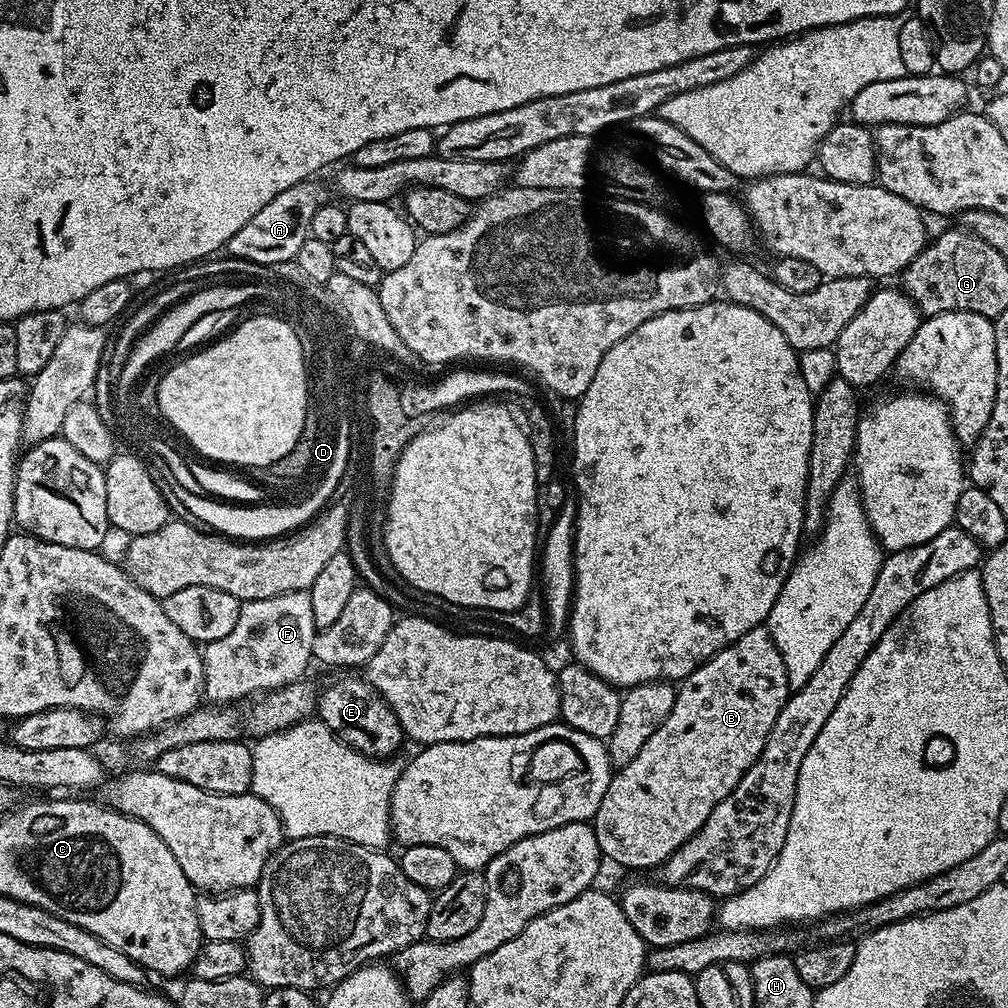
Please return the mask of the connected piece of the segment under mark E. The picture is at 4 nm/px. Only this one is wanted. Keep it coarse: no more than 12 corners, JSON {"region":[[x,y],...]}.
{"region":[[363,675],[320,688],[316,712],[346,746],[395,757],[406,737]]}

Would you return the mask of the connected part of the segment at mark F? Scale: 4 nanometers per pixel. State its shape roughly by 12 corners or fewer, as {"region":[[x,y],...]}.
{"region":[[308,591],[243,601],[203,647],[203,699],[232,706],[303,679]]}

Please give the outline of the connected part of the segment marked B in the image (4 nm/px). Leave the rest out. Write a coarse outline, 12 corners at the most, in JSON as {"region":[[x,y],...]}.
{"region":[[764,626],[679,681],[613,775],[601,857],[656,870],[766,746],[789,695]]}

